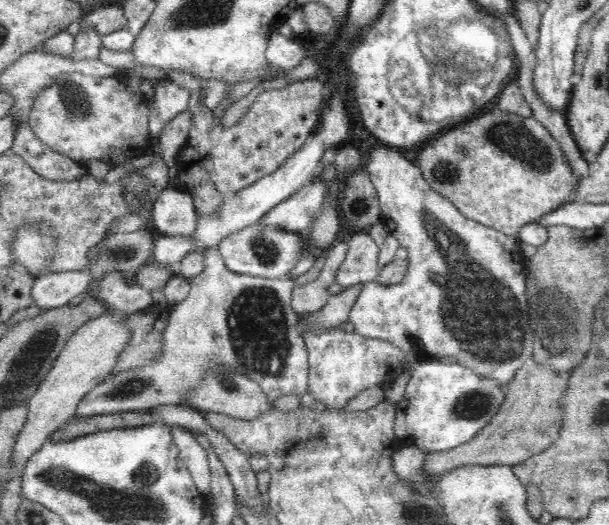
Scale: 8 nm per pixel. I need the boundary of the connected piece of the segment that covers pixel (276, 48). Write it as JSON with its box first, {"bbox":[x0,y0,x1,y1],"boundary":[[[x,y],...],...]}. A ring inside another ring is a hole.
{"bbox":[265,31,306,74],"boundary":[[[278,31],[269,34],[265,56],[277,71],[281,71],[281,74],[286,74],[299,66],[306,58],[305,54],[306,51],[299,40],[284,37]]]}

